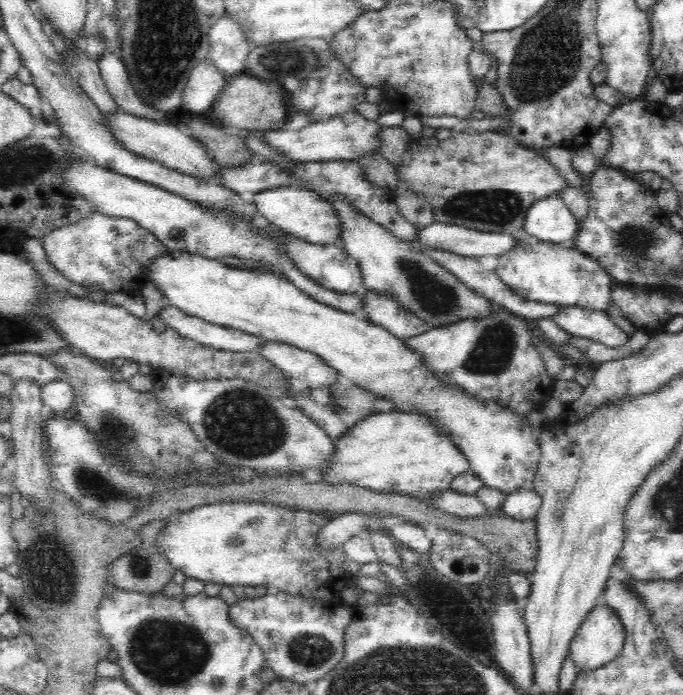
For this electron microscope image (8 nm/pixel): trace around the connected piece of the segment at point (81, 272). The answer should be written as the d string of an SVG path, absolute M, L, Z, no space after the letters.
M98 211L74 224L54 229L43 238L43 245L50 265L65 279L89 288L99 287L106 293L137 294L147 281L144 268L168 251L133 220L110 217Z

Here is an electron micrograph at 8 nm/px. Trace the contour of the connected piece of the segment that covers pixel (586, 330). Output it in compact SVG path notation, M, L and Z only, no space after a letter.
M563 306L553 316L563 330L578 338L600 342L611 349L623 347L629 336L614 324L607 313L579 306Z

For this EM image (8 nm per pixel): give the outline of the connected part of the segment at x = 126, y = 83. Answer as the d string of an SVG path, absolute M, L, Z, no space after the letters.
M109 51L97 63L101 73L101 80L122 111L135 117L150 120L158 116L156 107L146 104L142 97L138 97L138 92L131 84L126 65L124 65L118 53Z

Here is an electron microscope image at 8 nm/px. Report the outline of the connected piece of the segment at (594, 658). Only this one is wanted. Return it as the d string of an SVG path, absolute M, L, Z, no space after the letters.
M599 602L570 643L569 657L580 671L596 670L621 653L624 626L608 605Z

